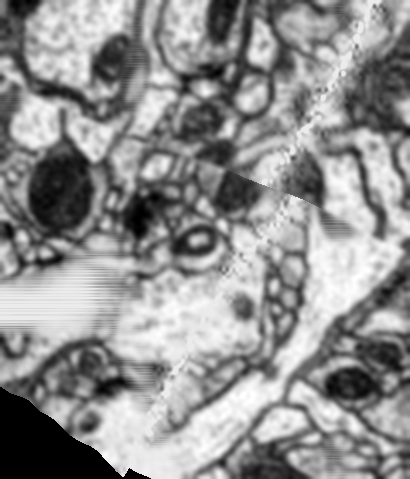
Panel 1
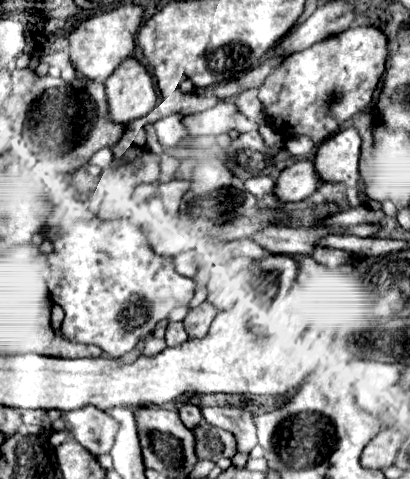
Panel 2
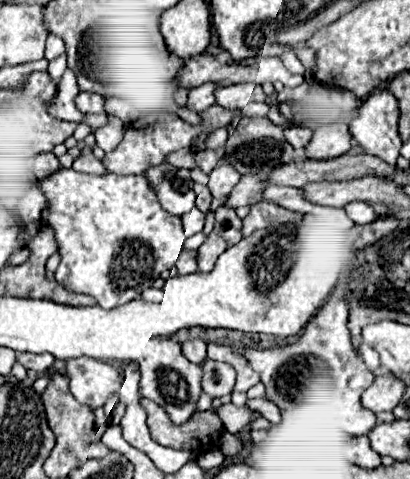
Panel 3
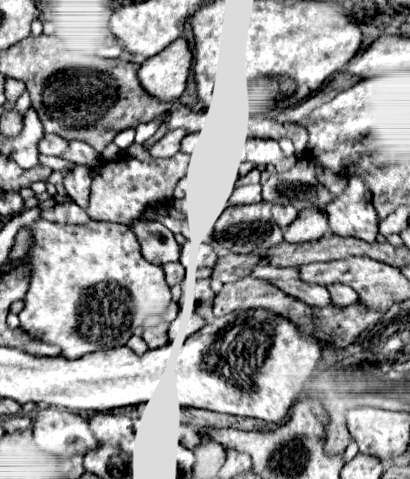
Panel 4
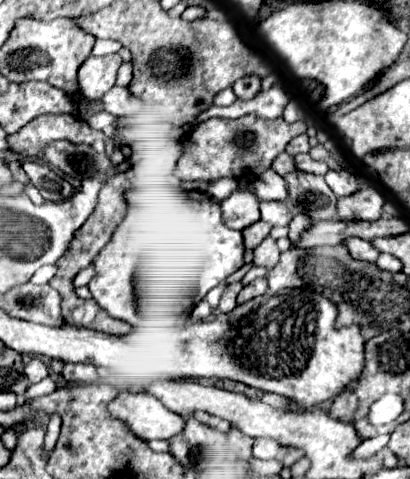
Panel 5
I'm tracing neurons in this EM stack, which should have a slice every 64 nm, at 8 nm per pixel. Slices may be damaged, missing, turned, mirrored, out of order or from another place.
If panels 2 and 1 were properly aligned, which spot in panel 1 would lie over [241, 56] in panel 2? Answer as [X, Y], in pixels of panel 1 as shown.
[125, 46]

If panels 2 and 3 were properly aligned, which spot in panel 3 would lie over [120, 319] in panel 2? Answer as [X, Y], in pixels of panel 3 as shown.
[117, 269]

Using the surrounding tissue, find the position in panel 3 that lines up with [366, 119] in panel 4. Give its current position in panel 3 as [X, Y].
[387, 37]

